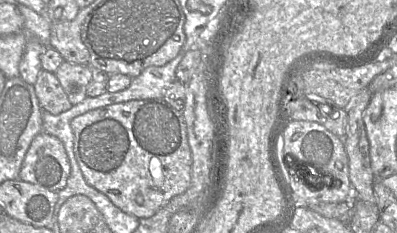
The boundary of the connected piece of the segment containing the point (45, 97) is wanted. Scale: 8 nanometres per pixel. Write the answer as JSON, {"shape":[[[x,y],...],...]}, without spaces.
{"shape":[[[41,70],[34,89],[42,111],[58,115],[73,106],[55,73]]]}

